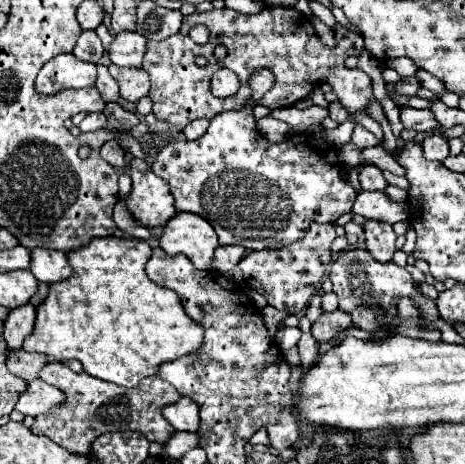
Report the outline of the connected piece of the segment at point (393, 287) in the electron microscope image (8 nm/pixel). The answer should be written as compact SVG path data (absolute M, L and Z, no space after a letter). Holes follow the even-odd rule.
M357 248L357 250L339 252L337 260L333 260L333 264L331 264L329 278L333 282L333 292L339 296L339 310L349 312L353 316L353 324L357 328L375 332L377 338L385 336L385 334L379 334L379 330L385 324L389 324L397 314L397 310L391 310L393 296L411 296L421 310L421 318L427 318L427 320L439 318L439 312L435 312L435 302L419 294L415 282L411 280L411 274L405 268L397 266L393 260L377 262L369 250ZM373 306L379 306L383 310L367 310Z

